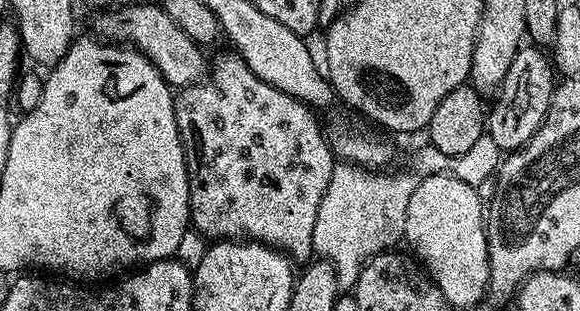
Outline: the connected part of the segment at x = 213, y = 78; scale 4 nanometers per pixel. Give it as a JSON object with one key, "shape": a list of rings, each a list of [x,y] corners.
{"shape":[[[229,53],[218,54],[212,58],[208,77],[203,81],[195,82],[192,86],[179,89],[174,100],[178,131],[182,137],[182,145],[186,147],[186,167],[190,177],[190,225],[206,240],[262,242],[265,246],[273,246],[274,249],[282,251],[295,263],[305,263],[314,254],[312,228],[316,228],[316,212],[320,212],[320,200],[324,200],[328,180],[332,180],[332,172],[336,165],[334,152],[330,148],[323,127],[322,130],[318,127],[318,122],[314,119],[316,117],[315,111],[311,107],[298,98],[288,96],[284,92],[264,84],[249,70],[244,64],[244,60],[238,57],[237,53]]]}

